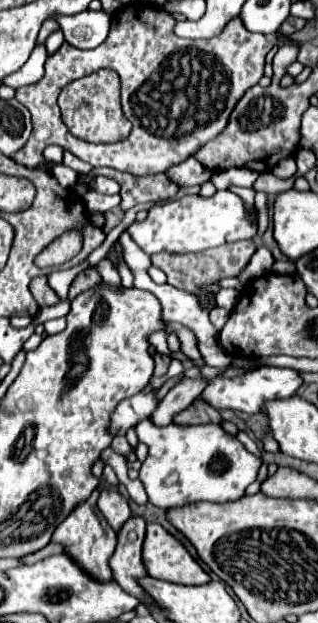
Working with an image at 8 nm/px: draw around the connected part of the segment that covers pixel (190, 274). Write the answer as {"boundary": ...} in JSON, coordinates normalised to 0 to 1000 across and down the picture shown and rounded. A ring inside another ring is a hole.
{"boundary":[[[770,384],[770,387],[739,387],[739,390],[695,393],[689,400],[651,400],[651,403],[626,403],[626,406],[582,406],[582,409],[487,406],[487,409],[475,409],[475,422],[525,438],[525,454],[531,457],[601,467],[601,470],[645,470],[645,467],[626,464],[638,454],[676,454],[676,448],[752,441],[752,435],[789,416],[802,396],[808,393],[789,384]]]}

